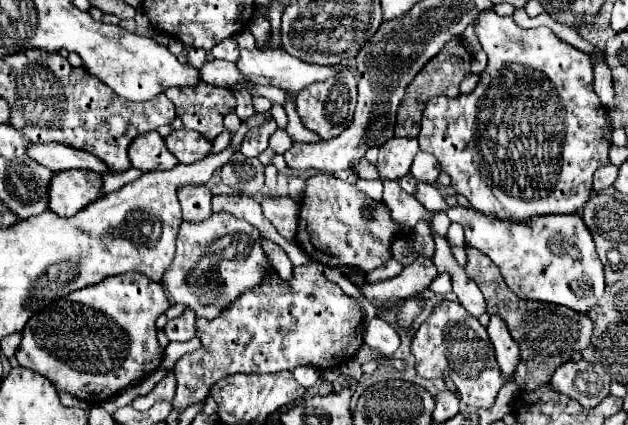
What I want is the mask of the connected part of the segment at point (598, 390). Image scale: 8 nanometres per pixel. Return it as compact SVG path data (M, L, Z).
M569 360L555 370L549 384L557 392L577 400L583 408L595 408L609 394L609 382L611 378L601 366Z

